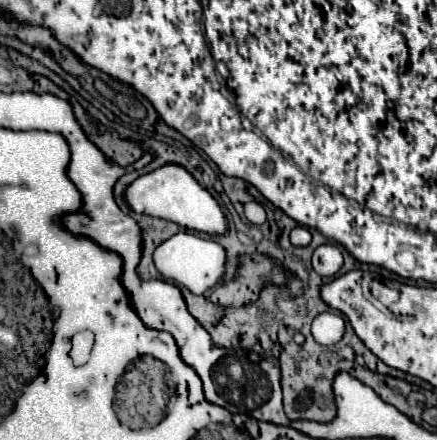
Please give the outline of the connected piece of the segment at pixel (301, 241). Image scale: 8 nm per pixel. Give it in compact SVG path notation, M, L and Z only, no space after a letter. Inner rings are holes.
M302 225L294 227L290 231L290 243L296 245L296 247L306 247L310 243L310 231L306 227L302 227Z

